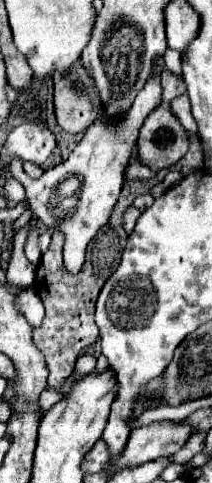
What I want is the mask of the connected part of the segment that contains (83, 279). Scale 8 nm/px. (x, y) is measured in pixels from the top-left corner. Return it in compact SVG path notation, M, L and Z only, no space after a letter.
M160 171L160 173L156 173L156 177L152 177L148 181L124 183L122 195L120 195L120 199L114 207L114 215L112 215L110 223L106 227L102 227L102 231L98 231L98 235L94 237L94 243L90 241L90 247L88 247L88 253L86 253L86 265L82 267L82 271L78 275L70 275L70 273L64 271L62 235L58 235L58 231L52 233L52 245L46 251L46 255L42 255L42 261L40 261L38 271L36 271L36 281L34 281L34 289L44 303L46 315L44 315L42 325L34 327L34 331L32 331L34 345L46 357L46 365L48 365L48 371L50 371L48 387L62 387L62 383L72 375L80 351L84 347L96 343L98 325L94 321L94 305L96 305L100 289L104 287L108 277L116 271L116 267L122 259L122 251L126 247L126 239L128 239L128 235L122 227L122 215L134 203L134 199L138 195L150 193L152 187L158 185L164 179L164 175L166 175L166 171Z

